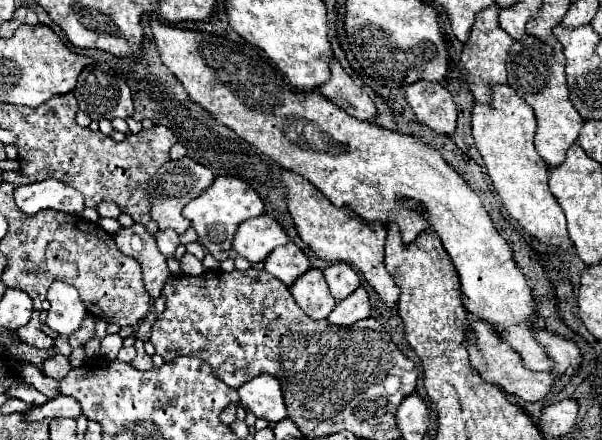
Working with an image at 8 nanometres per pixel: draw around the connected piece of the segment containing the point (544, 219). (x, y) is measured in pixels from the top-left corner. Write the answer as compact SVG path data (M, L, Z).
M493 86L493 102L491 106L475 102L473 106L473 138L475 146L483 156L487 172L493 180L495 190L499 192L507 212L539 242L551 248L569 250L571 238L567 236L567 220L565 214L549 190L549 166L537 154L533 146L535 138L535 114L531 106L523 102L523 98L511 90L509 86Z

